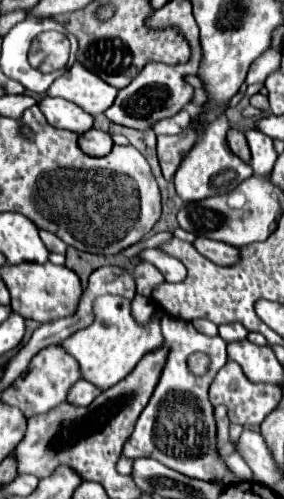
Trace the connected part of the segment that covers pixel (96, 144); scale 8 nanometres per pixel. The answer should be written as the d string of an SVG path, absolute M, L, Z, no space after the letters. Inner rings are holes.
M96 128L84 132L78 142L80 142L80 148L82 148L88 156L106 156L106 154L112 150L112 146L114 146L112 136L110 136L108 132L96 130Z

